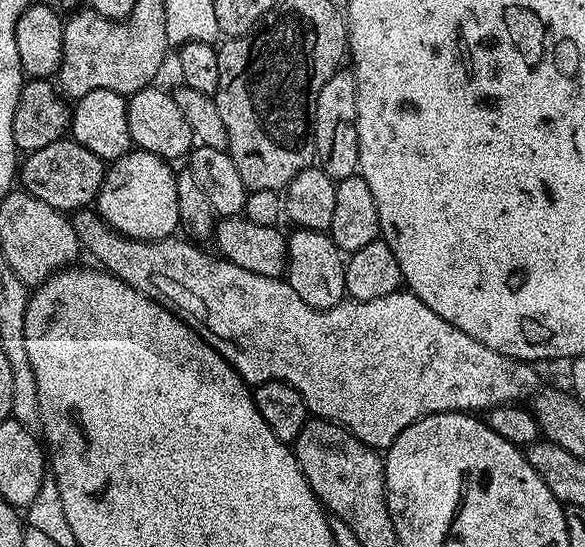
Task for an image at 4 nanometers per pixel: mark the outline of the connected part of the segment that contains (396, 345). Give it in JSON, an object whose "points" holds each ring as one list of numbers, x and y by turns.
{"points":[[81,211,76,214,72,218,73,227,77,232,77,239,81,242,84,252,87,254,90,253,91,256,94,257,94,262,100,263,108,272,112,273,113,276,117,277,123,283,127,283,131,286,132,289,139,290,143,295,147,295,151,298,152,301,158,301,162,307,165,309,171,310,175,314,176,317,179,319,183,319,183,323,187,323,189,326,192,327,196,333,208,343,212,347,212,349,217,352,220,357,223,358,225,362,232,369,237,372,238,375,245,380,250,386,256,387,262,385,263,383,267,383,268,381,285,381,291,387,295,387,299,391,299,395,303,395,303,403,305,404,306,410,314,418,320,419,322,421,333,421,336,425,343,426,346,431,348,431,351,435,355,435,358,439,362,441,363,444,369,445,371,448,376,449,378,451,384,451,389,448,391,443,395,443,395,439,397,438,400,433,407,427,411,427,411,423,415,423,421,417,428,417,430,413,447,413,450,411,481,411,477,409,482,409,482,411,488,411,493,408,494,405,508,405,510,403,517,403,520,402,522,399,528,398,530,394,534,392,538,388,539,382,537,382,537,373,532,364,526,363,524,361,515,361,512,357,504,357,502,353,496,353,495,351,491,351,488,349,483,343,479,343,475,339,471,339,471,335,467,335,463,331,459,331,454,327,451,323,447,323,445,320,442,319,439,315,435,315,435,311,431,311,431,307,427,307,417,296,413,293,408,291,398,291,392,293,391,295,383,295,383,299,367,299,366,301,354,301,352,299,346,299,340,301,335,307,331,307,330,309,316,309,315,307,307,307,307,303,303,303,303,299,299,299,299,291,295,291,295,287,291,287,288,283,288,280,282,279,281,277,268,277,267,275,255,275,255,271,243,271,243,267,235,267,235,263,231,263,230,261,225,260,224,257,217,255,214,256,212,252,204,253,204,248,198,247,196,244,190,243,188,240,180,239,181,241,177,241,178,238,176,236,166,237,163,241,137,241,134,237,124,237,122,233,117,233,114,229,111,228,108,223,106,223,101,217,98,217,96,212,93,211]]}

